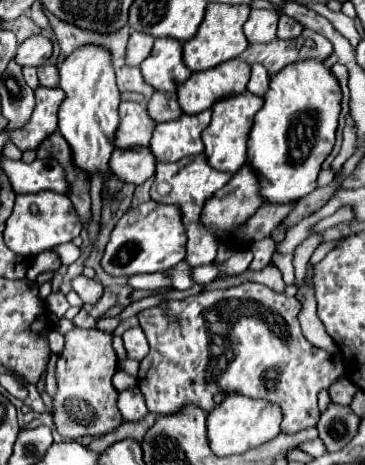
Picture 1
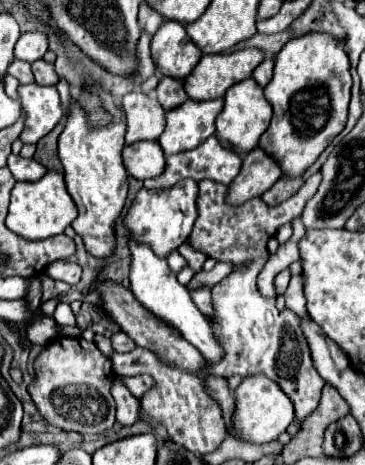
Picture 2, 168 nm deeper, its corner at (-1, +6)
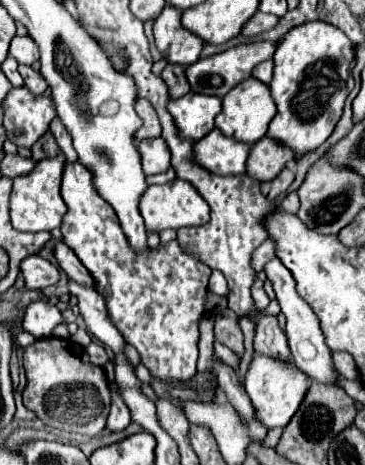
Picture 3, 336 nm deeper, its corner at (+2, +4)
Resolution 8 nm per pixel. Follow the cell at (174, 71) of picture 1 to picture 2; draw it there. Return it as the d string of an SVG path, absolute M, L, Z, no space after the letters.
M164 21L162 27L152 37L152 61L156 73L168 75L174 79L184 79L196 67L202 53L192 45L186 35L184 25L176 25L176 21Z

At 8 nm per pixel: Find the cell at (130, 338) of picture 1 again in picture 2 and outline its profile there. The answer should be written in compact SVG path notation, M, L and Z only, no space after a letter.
M118 331L112 335L112 345L114 345L116 353L128 353L136 347L136 341L132 341L126 331Z

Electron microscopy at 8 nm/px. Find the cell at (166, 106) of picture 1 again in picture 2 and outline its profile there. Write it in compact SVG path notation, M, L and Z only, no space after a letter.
M172 77L160 79L160 83L156 87L156 95L158 95L158 101L164 111L176 109L178 105L182 105L188 99L188 95L184 93L184 87L182 87L182 79L172 79Z

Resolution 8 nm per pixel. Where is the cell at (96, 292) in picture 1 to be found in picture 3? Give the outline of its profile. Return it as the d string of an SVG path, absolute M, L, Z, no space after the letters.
M29 255L21 263L21 271L27 283L27 289L43 289L59 281L59 269L39 255Z

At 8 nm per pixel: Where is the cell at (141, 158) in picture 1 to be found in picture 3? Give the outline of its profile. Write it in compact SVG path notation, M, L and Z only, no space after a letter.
M161 137L143 139L143 141L139 141L137 147L141 153L145 175L165 173L171 167L171 153L169 153L169 147L165 145L165 141Z

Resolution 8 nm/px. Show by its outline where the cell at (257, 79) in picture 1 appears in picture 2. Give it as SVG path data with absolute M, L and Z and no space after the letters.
M264 59L252 73L254 81L260 85L260 87L266 87L268 81L272 79L272 67L274 67L274 61L272 59Z

